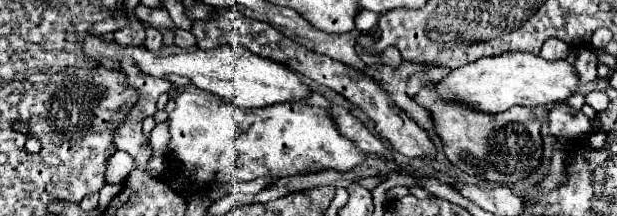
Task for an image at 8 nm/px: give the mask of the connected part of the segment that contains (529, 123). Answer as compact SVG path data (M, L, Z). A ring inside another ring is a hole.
M427 85L415 97L421 107L433 115L433 131L443 143L443 153L459 171L479 179L483 187L513 185L523 181L541 165L543 139L541 121L529 107L511 107L497 115L485 115L461 107L461 103L447 103L437 97L435 85Z

